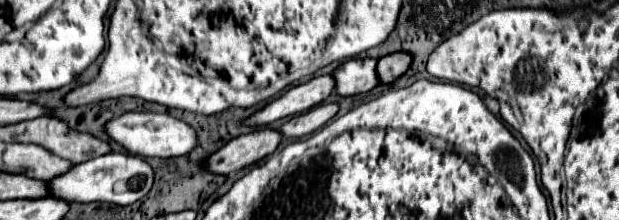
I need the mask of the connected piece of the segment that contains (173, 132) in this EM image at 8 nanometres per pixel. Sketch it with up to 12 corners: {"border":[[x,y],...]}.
{"border":[[128,112],[106,124],[142,158],[178,158],[196,130],[170,114]]}

